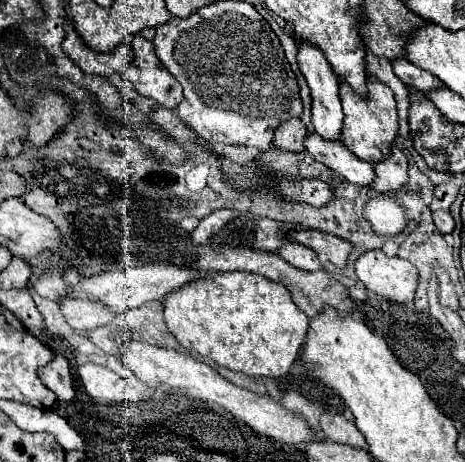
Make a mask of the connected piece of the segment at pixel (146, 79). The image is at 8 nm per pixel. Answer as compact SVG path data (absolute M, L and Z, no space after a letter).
M134 36L132 46L134 60L126 66L122 76L134 86L134 90L138 90L138 94L174 110L182 102L182 86L156 58L154 46L148 40Z

